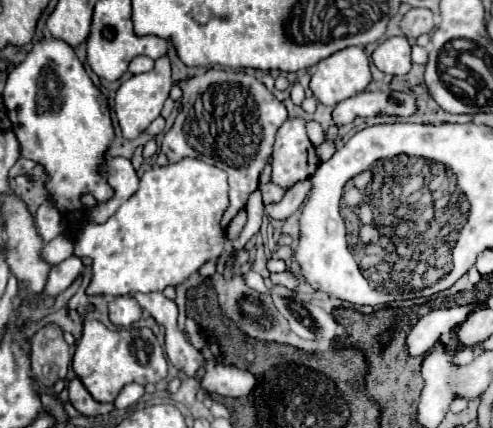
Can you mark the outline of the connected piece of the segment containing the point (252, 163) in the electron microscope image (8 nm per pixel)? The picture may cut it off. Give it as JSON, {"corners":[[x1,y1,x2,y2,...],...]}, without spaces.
{"corners":[[208,69,204,75,180,81,184,91,182,109,172,129,164,135,162,153,176,163,184,157,216,165,228,173,230,207,222,217,222,227,246,207,248,195,258,187,258,175,272,153,274,137,286,121,286,107,252,75,242,71]]}

